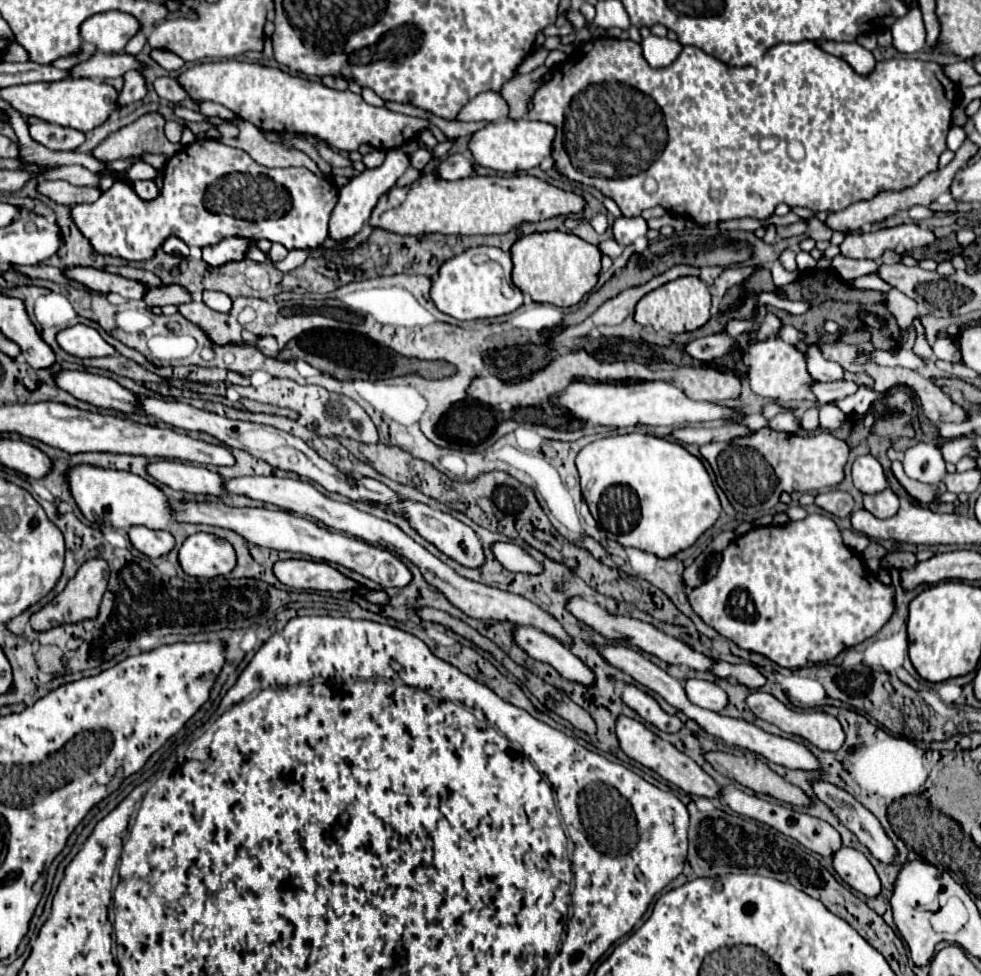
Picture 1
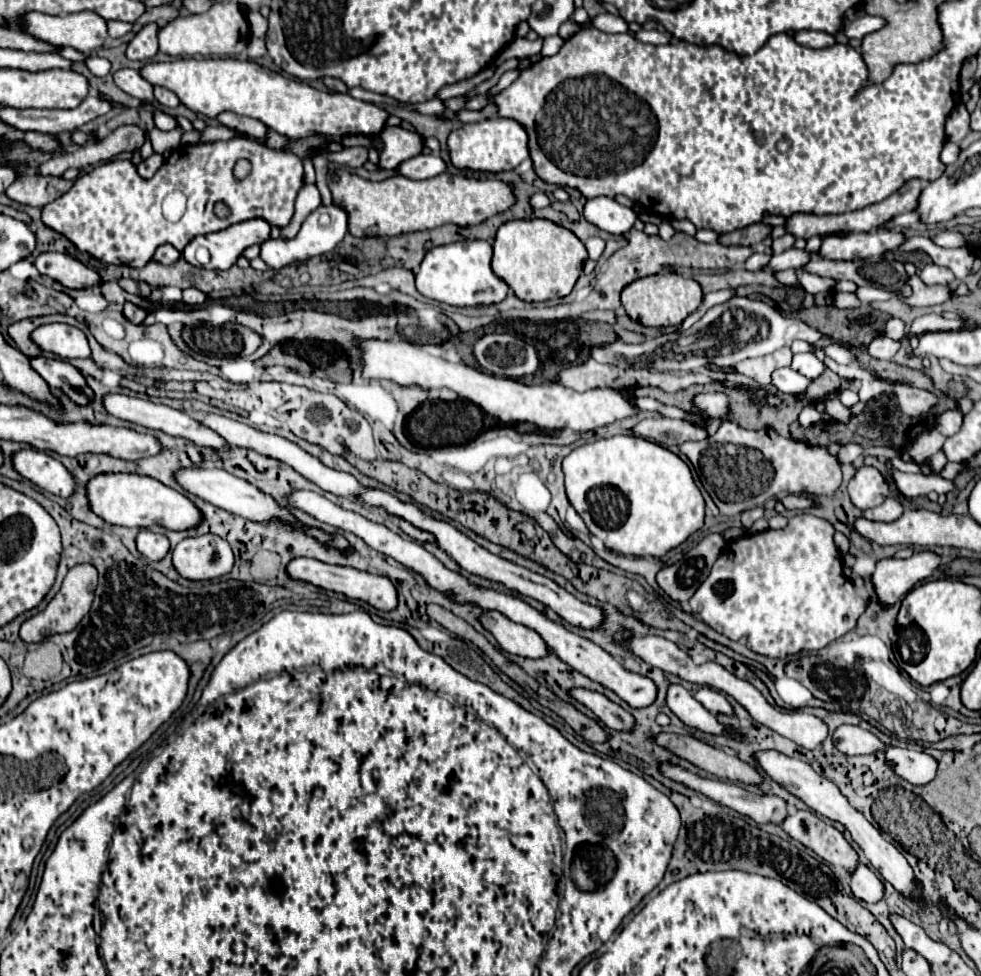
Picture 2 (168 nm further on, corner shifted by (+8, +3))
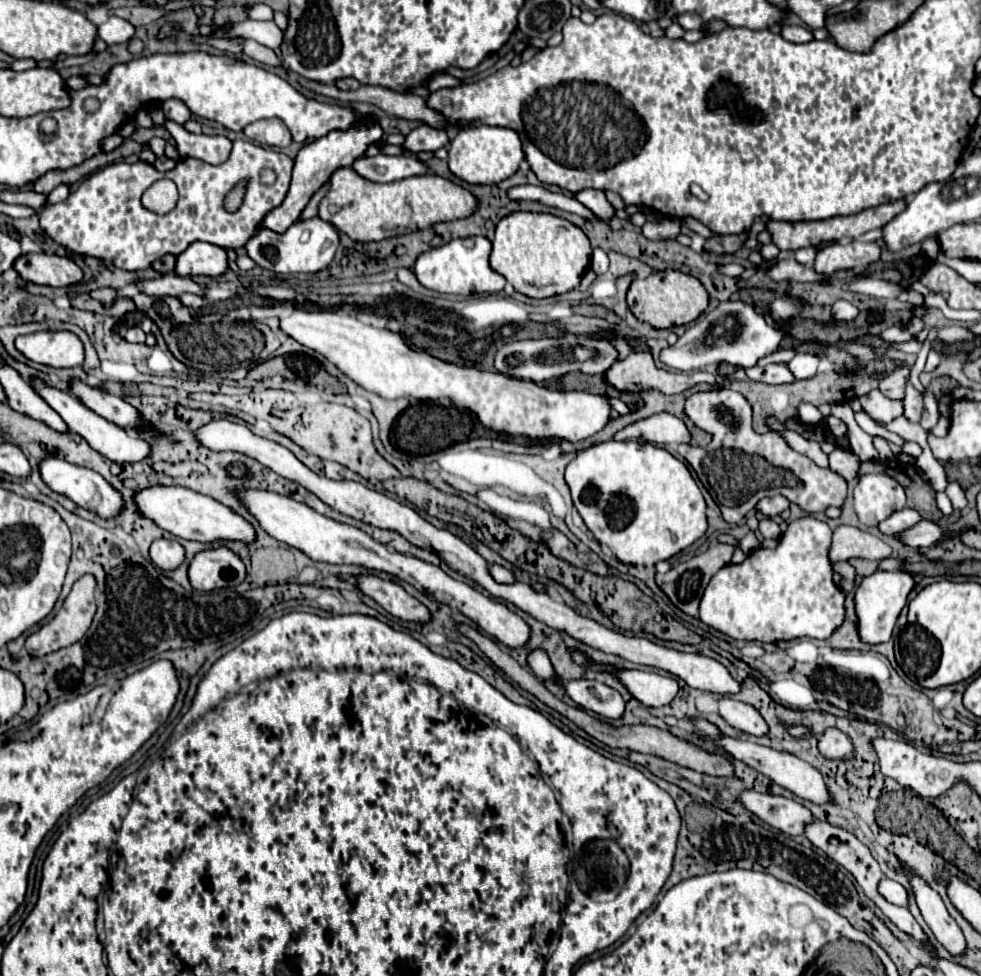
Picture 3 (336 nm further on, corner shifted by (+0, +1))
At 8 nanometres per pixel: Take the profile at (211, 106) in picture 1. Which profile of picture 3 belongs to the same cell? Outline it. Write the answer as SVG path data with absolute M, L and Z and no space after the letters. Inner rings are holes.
M261 119L255 123L249 123L243 133L261 145L269 145L269 147L287 147L293 139L289 129L285 127L285 123L281 119Z

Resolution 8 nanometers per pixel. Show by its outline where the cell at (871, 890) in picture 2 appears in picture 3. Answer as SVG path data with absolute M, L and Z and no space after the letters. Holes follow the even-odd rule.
M883 877L879 881L879 895L883 895L883 899L887 899L893 905L907 907L907 891L897 881L891 881L891 879Z

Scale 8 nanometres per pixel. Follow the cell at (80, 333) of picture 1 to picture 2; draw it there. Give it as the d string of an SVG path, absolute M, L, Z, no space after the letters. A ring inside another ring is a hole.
M51 323L51 325L41 325L31 333L31 341L47 351L55 353L63 359L73 359L73 357L89 357L91 349L87 343L87 337L81 329L65 325L65 323Z

